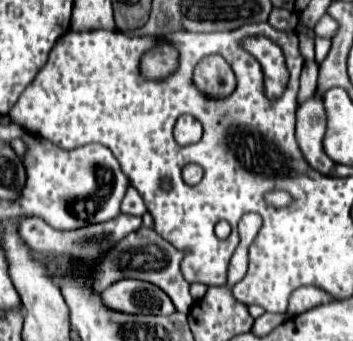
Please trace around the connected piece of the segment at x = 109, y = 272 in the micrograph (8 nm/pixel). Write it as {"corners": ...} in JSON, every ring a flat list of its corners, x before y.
{"corners":[[139,228,137,232,125,236,121,242,117,242,117,246,113,250,109,250,109,254,103,254,97,260,97,266,93,266,93,290,97,290,97,294,101,294,107,286,111,286,113,282,119,282,123,278,145,280,145,282,159,286,171,298,175,308,179,312,187,314,191,310,193,298,189,294,189,284,183,278,181,268,179,268,181,258,183,258,183,252,175,250,155,230]]}

